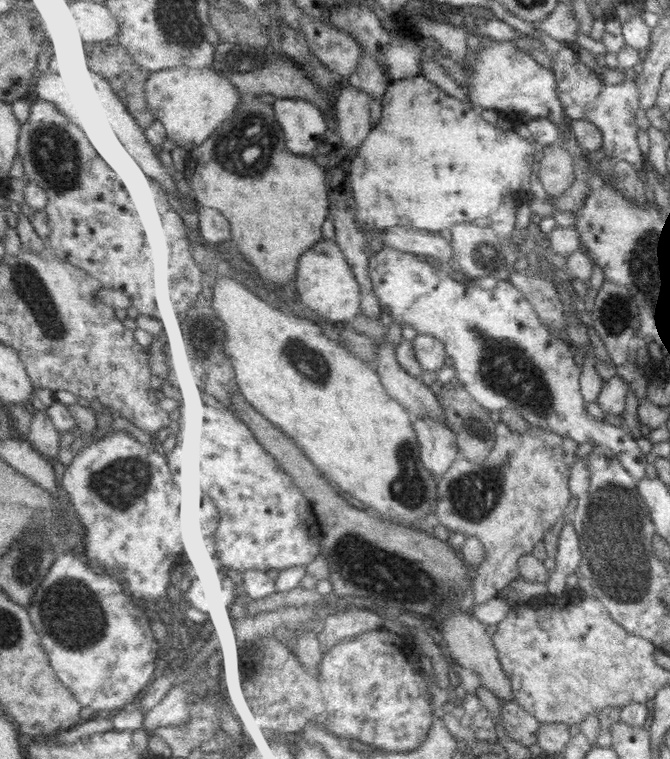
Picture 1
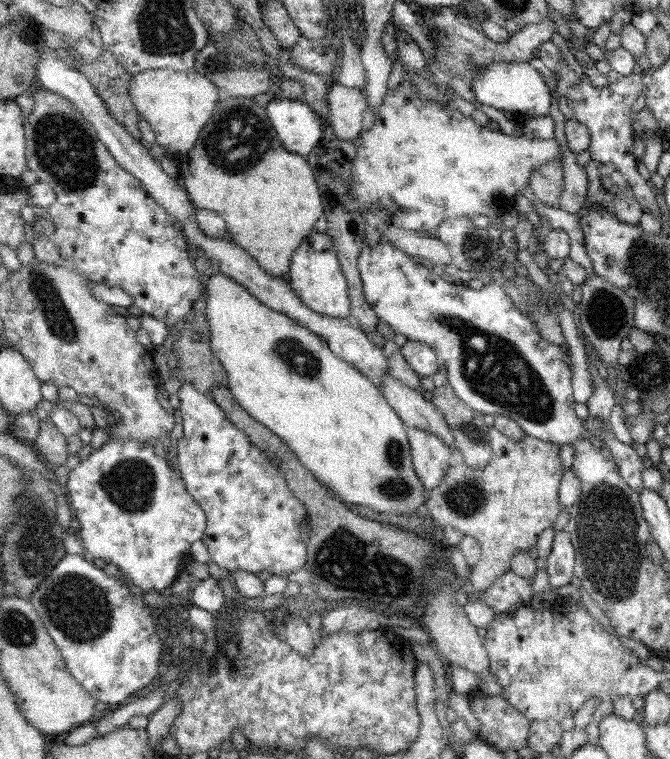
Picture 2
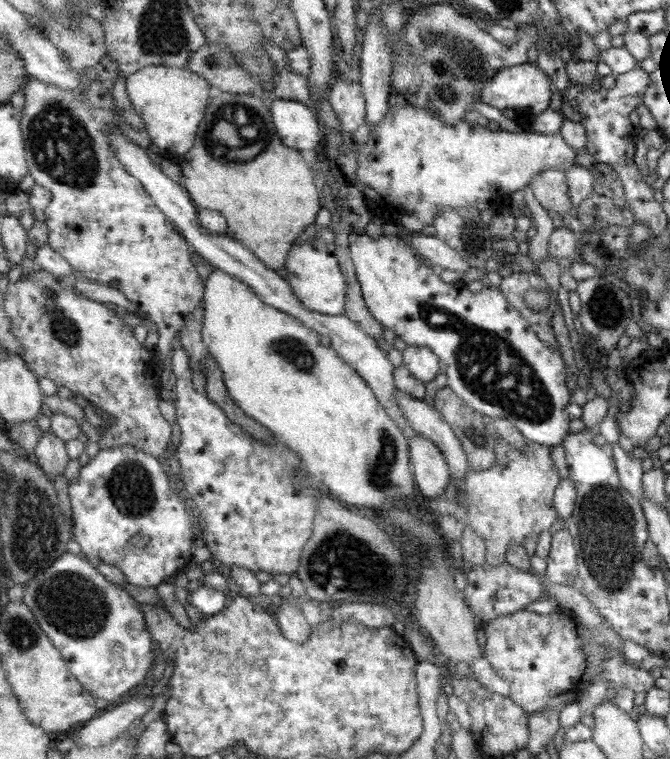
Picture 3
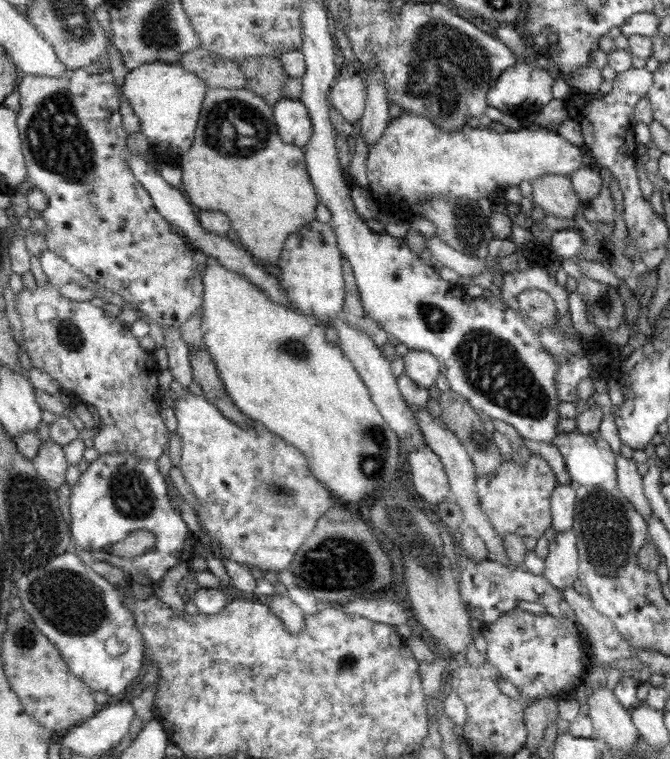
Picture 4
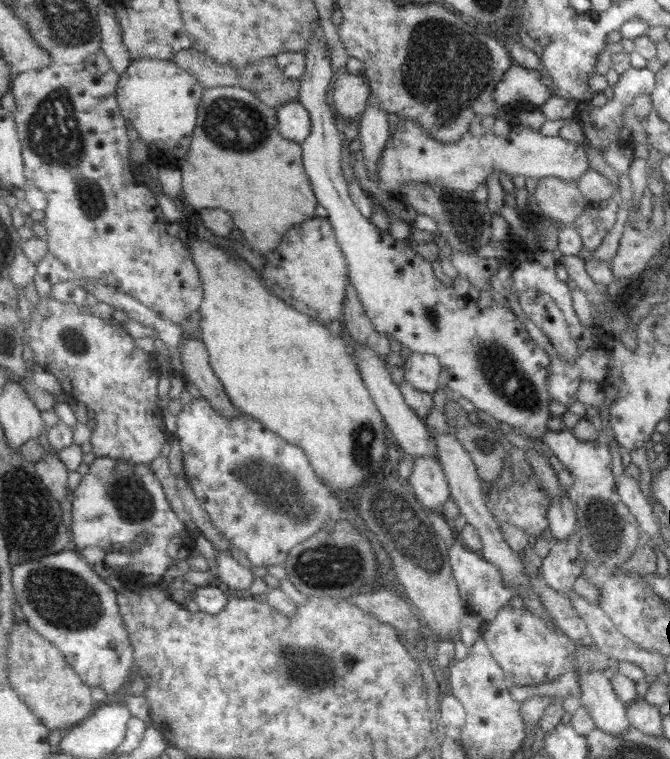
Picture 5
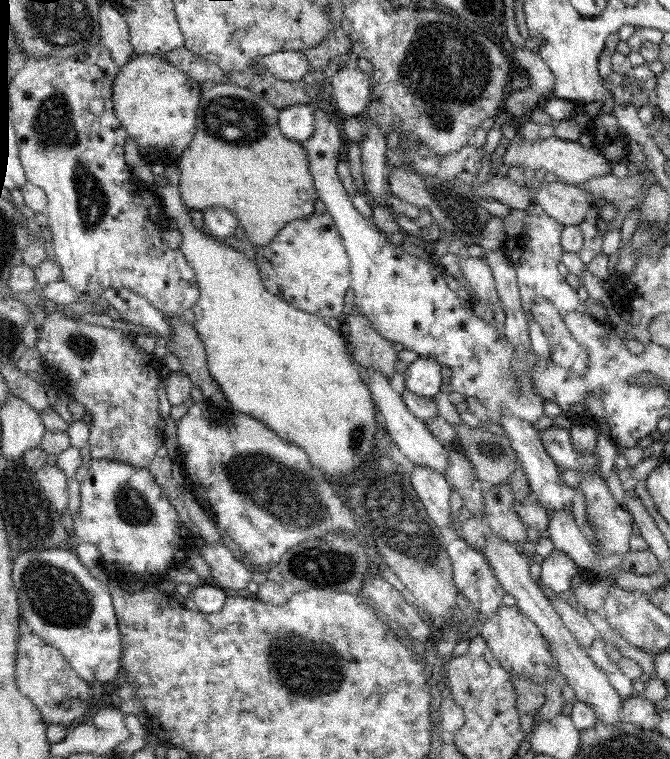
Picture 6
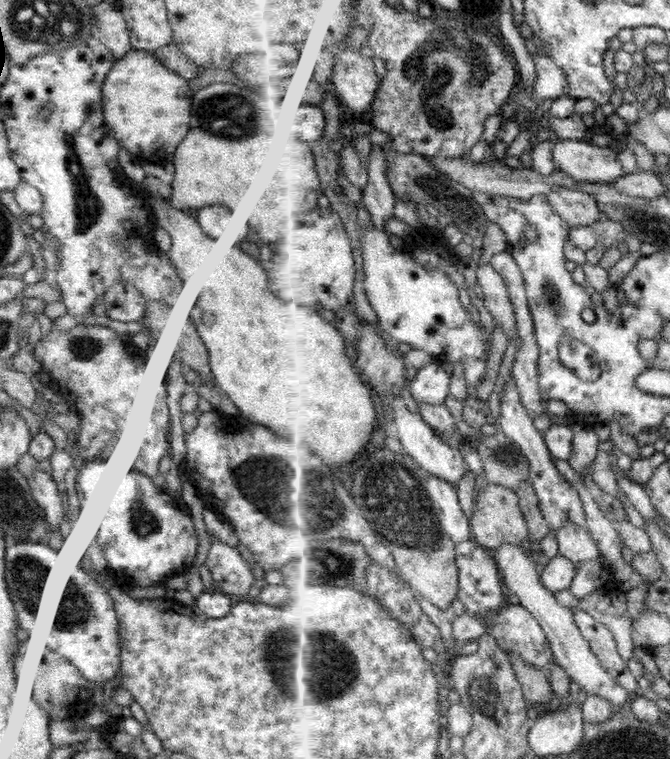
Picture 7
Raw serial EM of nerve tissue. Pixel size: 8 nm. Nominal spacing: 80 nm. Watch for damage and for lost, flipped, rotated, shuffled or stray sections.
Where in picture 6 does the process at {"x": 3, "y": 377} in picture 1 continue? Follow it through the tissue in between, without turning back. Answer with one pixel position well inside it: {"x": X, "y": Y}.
{"x": 21, "y": 428}

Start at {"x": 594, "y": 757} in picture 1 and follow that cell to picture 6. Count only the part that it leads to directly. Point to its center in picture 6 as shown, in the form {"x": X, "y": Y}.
{"x": 559, "y": 738}

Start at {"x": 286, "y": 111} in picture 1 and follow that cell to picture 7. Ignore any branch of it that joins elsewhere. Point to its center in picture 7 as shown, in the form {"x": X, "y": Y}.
{"x": 308, "y": 122}

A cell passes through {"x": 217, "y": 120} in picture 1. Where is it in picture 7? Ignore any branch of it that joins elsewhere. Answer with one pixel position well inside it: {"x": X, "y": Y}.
{"x": 150, "y": 107}

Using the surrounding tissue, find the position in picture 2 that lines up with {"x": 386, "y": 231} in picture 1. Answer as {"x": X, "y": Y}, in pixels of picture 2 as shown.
{"x": 379, "y": 233}

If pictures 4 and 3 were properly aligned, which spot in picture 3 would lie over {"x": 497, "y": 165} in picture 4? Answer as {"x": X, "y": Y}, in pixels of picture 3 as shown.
{"x": 497, "y": 165}

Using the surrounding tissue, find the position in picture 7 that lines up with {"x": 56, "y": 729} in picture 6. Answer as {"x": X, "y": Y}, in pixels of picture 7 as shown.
{"x": 62, "y": 735}

